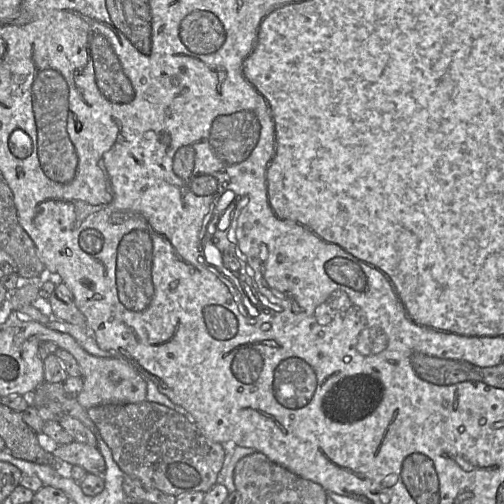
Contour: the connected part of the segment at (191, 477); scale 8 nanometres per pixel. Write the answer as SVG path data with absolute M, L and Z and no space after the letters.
M148 401L124 405L105 404L90 408L87 413L119 468L144 486L180 497L193 492L206 493L217 484L225 460L226 445L208 439L192 419L165 405Z

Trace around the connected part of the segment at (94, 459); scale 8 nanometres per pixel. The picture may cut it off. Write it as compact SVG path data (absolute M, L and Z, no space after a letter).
M73 441L69 444L53 447L51 453L56 460L62 460L73 466L80 466L88 473L101 477L105 474L105 459L96 446Z

